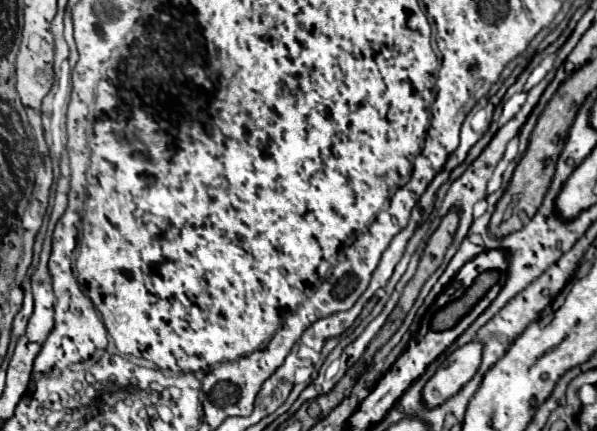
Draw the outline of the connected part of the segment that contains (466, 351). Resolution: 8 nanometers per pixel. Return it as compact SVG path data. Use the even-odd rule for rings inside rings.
M472 340L466 346L454 350L426 382L422 390L422 404L426 408L436 408L452 398L464 384L472 380L480 366L480 358L482 344L478 340Z

